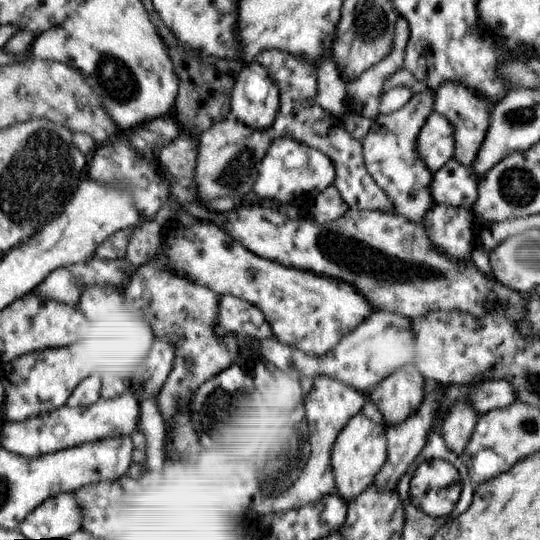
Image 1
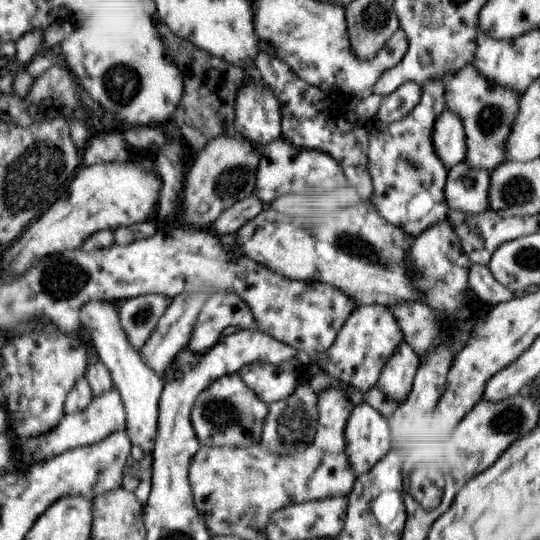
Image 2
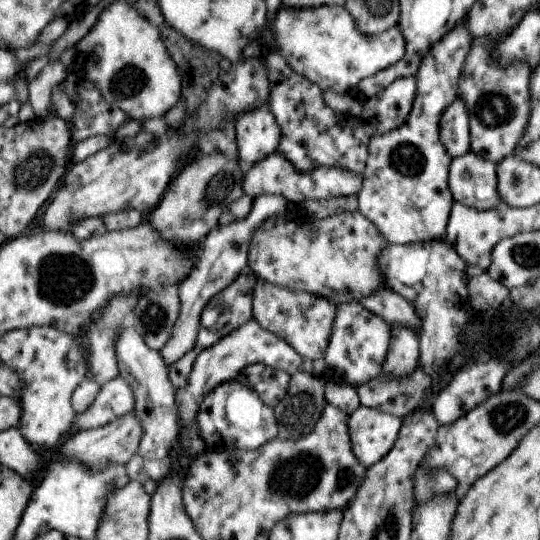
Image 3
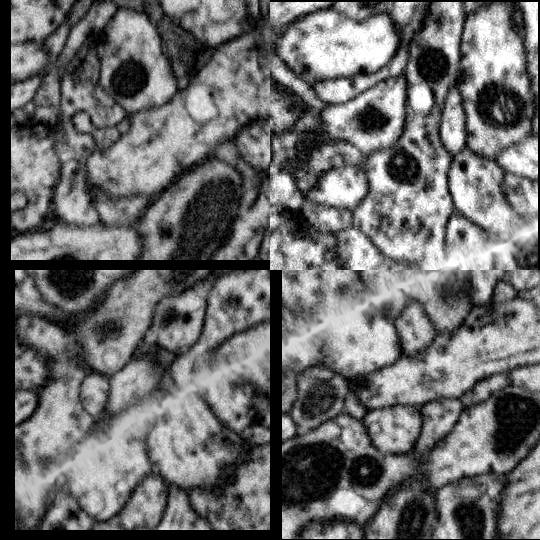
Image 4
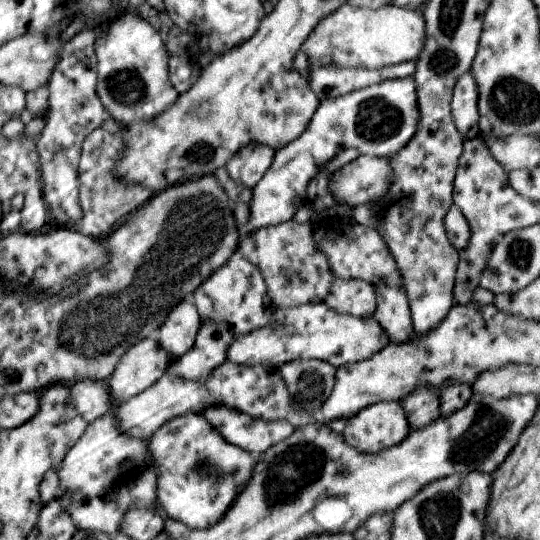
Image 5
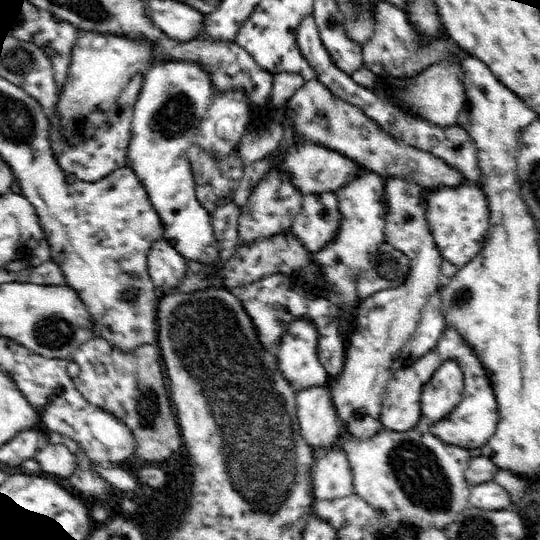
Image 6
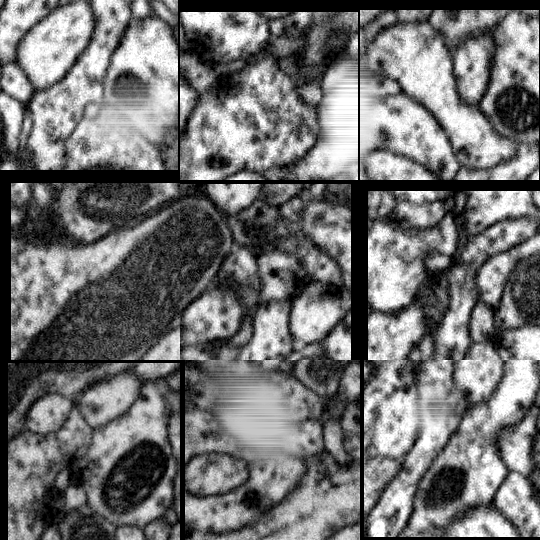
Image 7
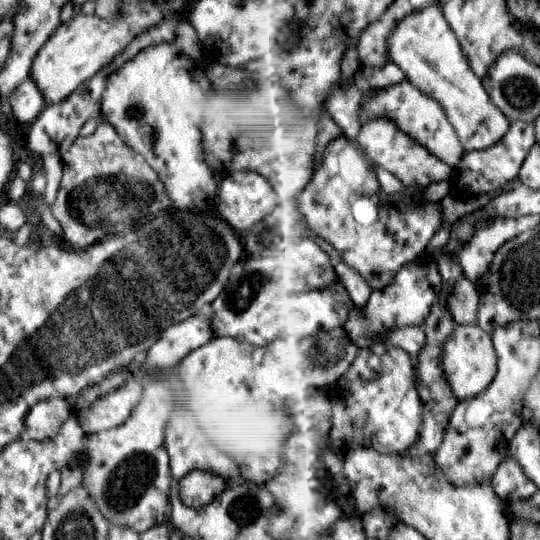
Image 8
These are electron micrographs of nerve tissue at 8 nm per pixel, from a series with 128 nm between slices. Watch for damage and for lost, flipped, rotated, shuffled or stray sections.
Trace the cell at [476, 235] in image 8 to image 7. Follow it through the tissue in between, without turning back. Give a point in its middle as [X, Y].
[490, 280]

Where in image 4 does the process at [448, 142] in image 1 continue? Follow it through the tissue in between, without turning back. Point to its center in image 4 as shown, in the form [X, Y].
[452, 132]

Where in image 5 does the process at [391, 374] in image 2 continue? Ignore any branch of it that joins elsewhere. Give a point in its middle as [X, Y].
[392, 312]

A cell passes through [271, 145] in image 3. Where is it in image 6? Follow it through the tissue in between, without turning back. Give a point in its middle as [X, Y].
[167, 267]

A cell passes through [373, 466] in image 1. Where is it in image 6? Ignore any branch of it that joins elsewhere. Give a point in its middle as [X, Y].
[459, 217]

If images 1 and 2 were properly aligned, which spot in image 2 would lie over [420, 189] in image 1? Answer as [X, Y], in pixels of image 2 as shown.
[423, 192]

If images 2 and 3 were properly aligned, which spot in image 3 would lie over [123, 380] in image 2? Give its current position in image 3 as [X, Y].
[129, 380]

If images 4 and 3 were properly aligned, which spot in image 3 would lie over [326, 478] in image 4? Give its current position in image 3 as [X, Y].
[310, 482]

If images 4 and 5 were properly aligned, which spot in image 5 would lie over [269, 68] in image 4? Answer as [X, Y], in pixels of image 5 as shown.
[271, 77]

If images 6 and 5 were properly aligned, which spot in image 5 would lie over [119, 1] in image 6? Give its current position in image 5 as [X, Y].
[466, 32]

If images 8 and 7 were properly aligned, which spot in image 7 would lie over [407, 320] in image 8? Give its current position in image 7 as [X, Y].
[414, 338]

